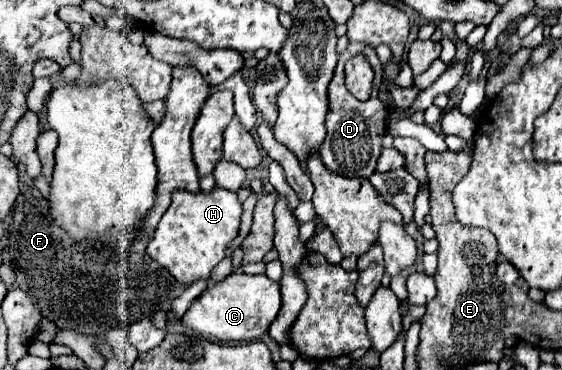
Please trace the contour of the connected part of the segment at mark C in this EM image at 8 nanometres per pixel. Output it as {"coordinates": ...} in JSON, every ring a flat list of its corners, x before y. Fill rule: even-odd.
{"coordinates":[[232,272,226,280,208,286,206,292,192,302,182,322,194,332,206,334,220,342,248,342,258,340,268,332,276,314,280,312,280,284,270,280,266,274,242,274]]}

